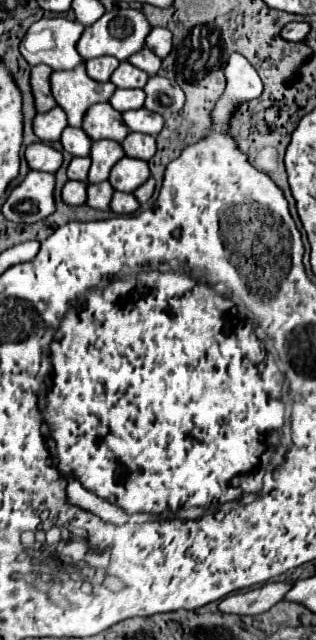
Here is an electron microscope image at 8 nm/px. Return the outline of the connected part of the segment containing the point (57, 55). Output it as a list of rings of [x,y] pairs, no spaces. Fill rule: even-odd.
[[[42,18],[34,22],[34,26],[50,28],[56,46],[48,52],[36,52],[36,54],[30,54],[24,46],[20,46],[20,52],[24,50],[22,56],[30,62],[30,66],[46,64],[52,70],[72,70],[74,66],[84,62],[76,52],[76,40],[84,32],[84,24],[72,22],[66,18]]]

